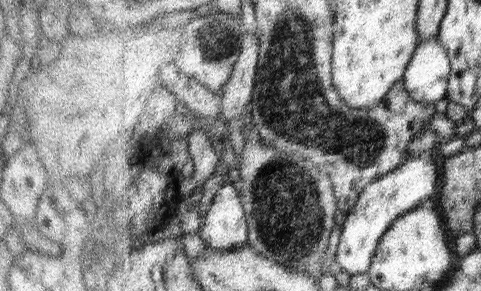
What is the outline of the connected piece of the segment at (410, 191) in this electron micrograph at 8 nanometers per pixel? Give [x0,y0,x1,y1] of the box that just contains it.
[335,151,441,275]

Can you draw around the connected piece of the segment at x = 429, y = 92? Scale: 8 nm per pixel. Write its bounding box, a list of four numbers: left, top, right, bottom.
[403,34,451,104]

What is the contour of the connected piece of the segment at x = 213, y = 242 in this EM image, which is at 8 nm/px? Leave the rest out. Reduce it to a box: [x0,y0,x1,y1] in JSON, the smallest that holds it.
[198,176,249,250]

